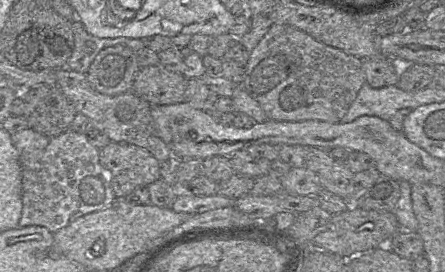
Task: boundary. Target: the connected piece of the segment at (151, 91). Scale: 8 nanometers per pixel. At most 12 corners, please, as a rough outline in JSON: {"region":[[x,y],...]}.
{"region":[[141,67],[132,91],[153,105],[185,101],[187,78]]}

